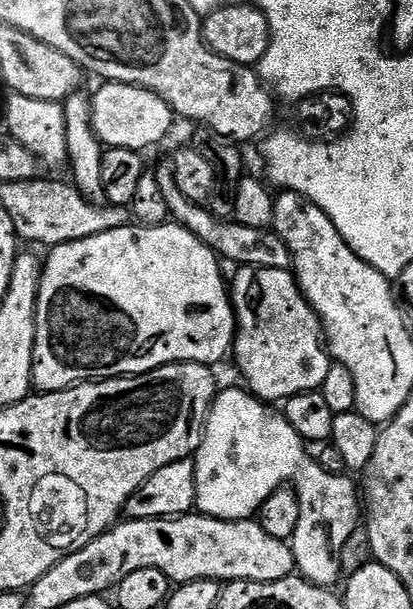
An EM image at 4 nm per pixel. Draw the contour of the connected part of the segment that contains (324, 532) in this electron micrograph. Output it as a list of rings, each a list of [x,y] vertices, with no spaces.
[[[222,389],[213,400],[209,416],[205,420],[205,428],[201,436],[201,447],[196,452],[195,488],[197,489],[196,509],[206,518],[218,518],[224,522],[240,522],[246,517],[245,497],[249,494],[249,486],[257,486],[258,499],[264,500],[275,491],[292,487],[299,500],[299,528],[295,528],[295,536],[291,539],[293,557],[300,577],[309,579],[315,586],[336,587],[337,578],[342,577],[341,549],[347,544],[347,536],[359,528],[357,522],[357,502],[359,506],[359,486],[347,478],[344,473],[332,474],[325,471],[309,455],[305,439],[300,438],[291,428],[284,413],[277,414],[272,405],[266,404],[254,396],[248,389]]]

